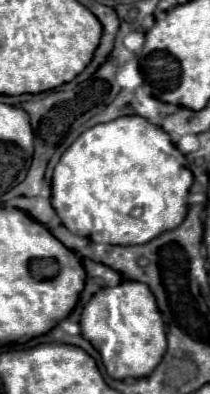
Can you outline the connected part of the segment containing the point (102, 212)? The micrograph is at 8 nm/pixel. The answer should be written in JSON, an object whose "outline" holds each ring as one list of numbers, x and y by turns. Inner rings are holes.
{"outline":[[121,116,117,120,85,130,67,148,53,172,51,204,69,232,85,236,93,242,131,246,149,242,151,238,163,234,163,230,173,230,179,226,179,222,183,222,191,184,193,174,187,168,187,160,165,130,141,116]]}

